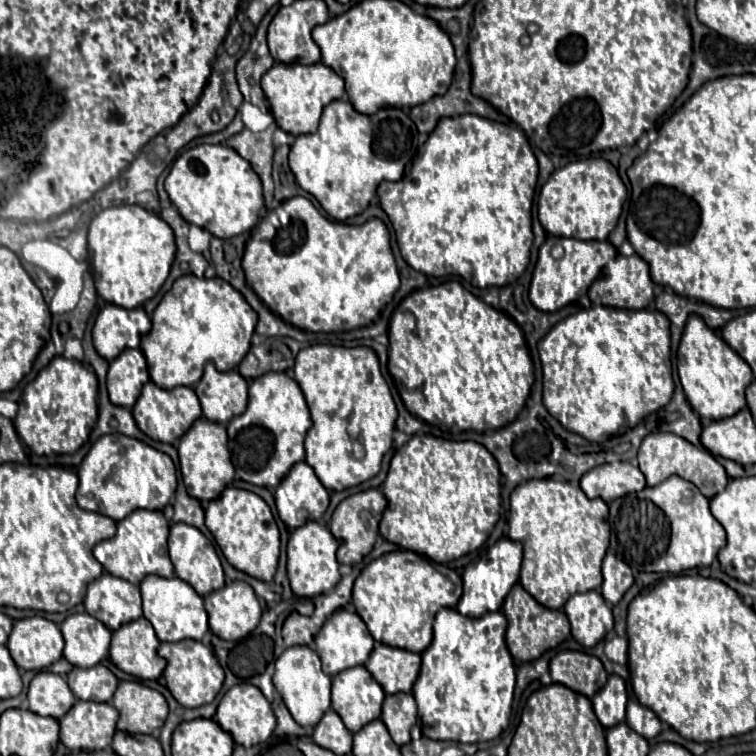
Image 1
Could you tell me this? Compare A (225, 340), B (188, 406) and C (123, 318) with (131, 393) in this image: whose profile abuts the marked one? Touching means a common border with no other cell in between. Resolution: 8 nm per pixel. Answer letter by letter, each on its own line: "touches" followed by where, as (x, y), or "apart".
A: touches (146, 363)
B: touches (139, 393)
C: touches (123, 351)

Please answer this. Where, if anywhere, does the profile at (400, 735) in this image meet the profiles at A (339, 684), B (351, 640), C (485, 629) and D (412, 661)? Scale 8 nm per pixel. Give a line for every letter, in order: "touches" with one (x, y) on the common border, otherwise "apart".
A: touches (382, 705)
B: apart
C: touches (416, 706)
D: touches (399, 692)

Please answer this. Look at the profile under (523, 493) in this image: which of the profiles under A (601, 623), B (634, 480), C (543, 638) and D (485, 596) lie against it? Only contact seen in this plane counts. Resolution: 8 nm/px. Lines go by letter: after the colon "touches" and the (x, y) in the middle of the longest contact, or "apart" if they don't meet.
A: touches (578, 592)
B: touches (591, 498)
C: touches (537, 599)
D: touches (522, 554)

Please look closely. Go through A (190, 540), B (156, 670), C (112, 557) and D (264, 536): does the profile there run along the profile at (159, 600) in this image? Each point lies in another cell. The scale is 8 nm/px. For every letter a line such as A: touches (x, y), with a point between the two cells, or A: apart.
A: touches (190, 585)
B: touches (153, 627)
C: touches (156, 574)
D: apart

